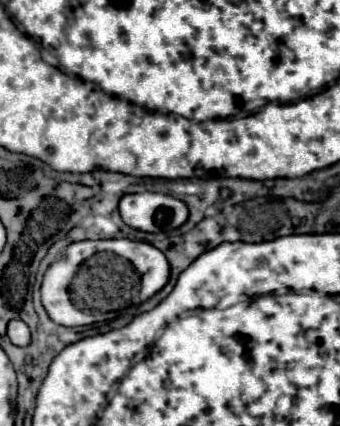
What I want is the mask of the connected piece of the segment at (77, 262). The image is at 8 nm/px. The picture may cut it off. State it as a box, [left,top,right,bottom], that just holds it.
[41,238,169,326]

